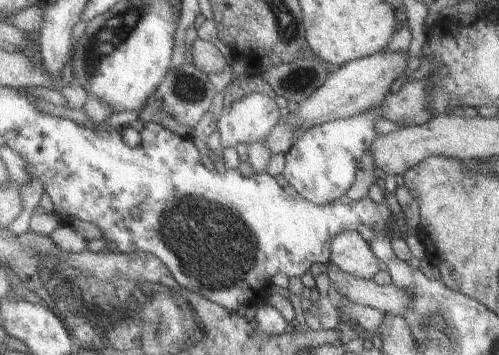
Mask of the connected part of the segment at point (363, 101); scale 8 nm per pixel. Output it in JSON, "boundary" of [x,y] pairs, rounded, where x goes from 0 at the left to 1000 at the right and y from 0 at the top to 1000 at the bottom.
{"boundary":[[[762,141],[758,149],[705,169],[673,192],[669,203],[657,208],[649,234],[617,270],[615,282],[597,290],[597,304],[587,318],[581,318],[573,335],[561,332],[553,358],[541,366],[529,397],[521,400],[539,420],[543,437],[569,434],[611,363],[752,301],[780,262],[784,231],[806,208],[812,189],[812,152],[814,144],[770,149]]]}

